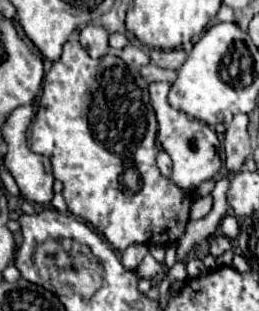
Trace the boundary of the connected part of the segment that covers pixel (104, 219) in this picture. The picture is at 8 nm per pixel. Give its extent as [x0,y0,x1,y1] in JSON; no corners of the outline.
[30,39,190,251]

